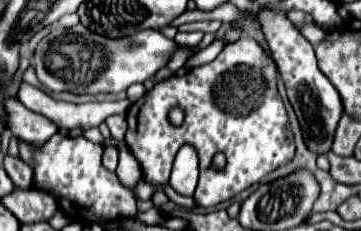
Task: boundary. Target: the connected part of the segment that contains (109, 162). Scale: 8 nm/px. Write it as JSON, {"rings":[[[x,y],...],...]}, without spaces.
{"rings":[[[104,146],[102,152],[102,162],[104,162],[104,168],[108,170],[114,170],[118,164],[118,154],[114,147]]]}

